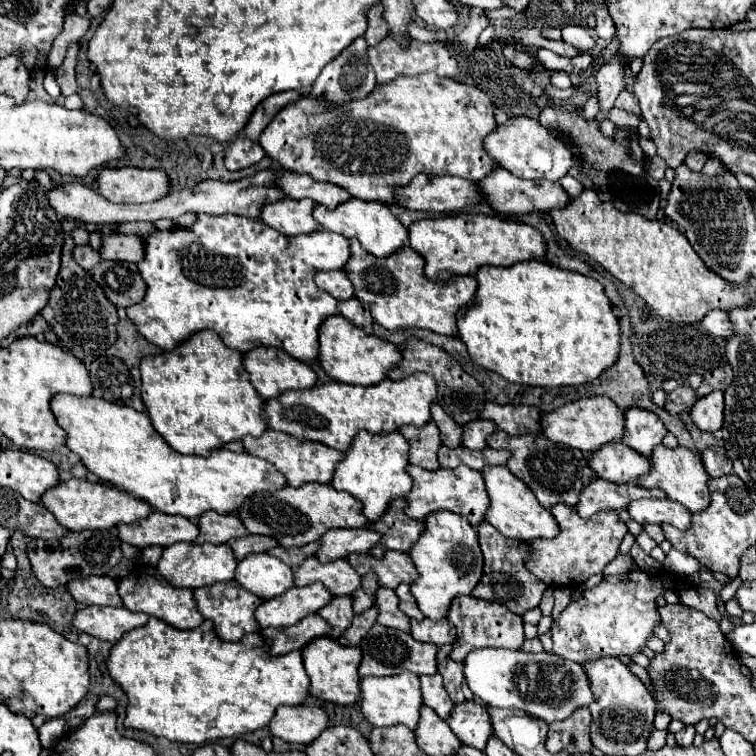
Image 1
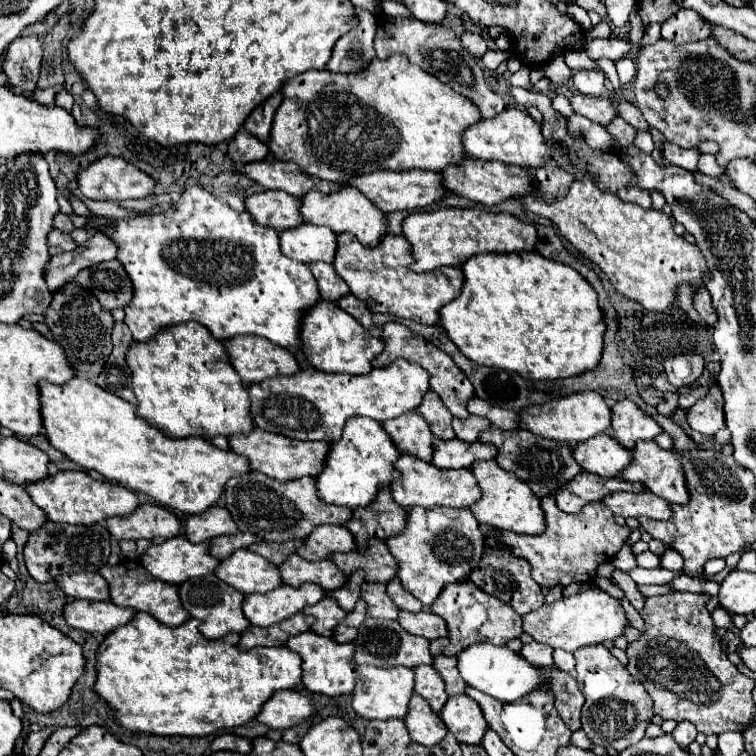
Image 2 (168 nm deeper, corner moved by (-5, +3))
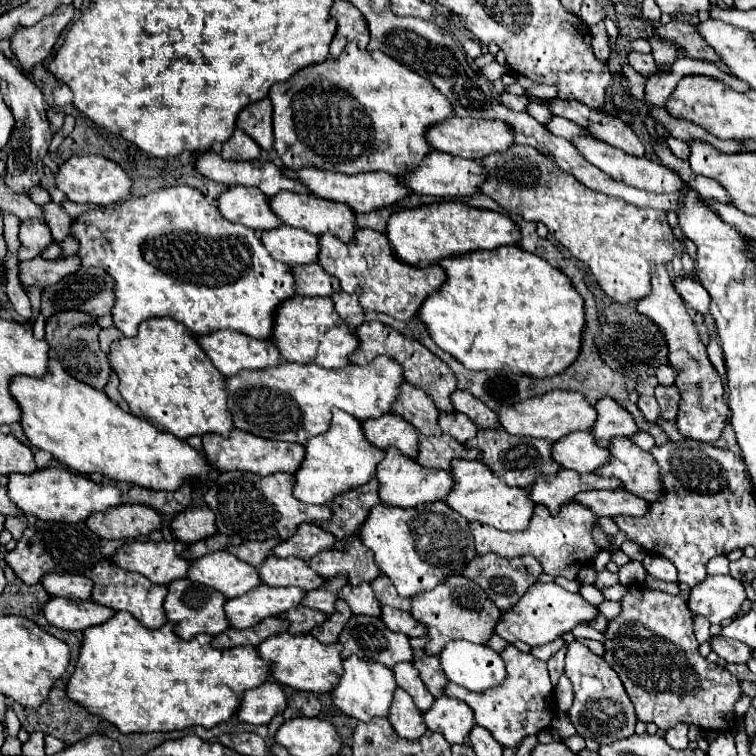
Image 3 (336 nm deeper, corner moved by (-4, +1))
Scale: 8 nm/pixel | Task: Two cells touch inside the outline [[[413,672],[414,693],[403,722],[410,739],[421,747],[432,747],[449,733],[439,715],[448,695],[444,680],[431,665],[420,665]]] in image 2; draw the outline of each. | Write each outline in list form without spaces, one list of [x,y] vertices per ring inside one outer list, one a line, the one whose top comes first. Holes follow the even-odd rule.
[[[420,665],[413,668],[413,672],[414,693],[422,696],[433,712],[440,713],[448,698],[444,680],[431,665]]]
[[[415,693],[410,697],[409,708],[403,722],[406,724],[410,739],[421,747],[434,746],[449,733],[439,713],[433,712],[426,700]]]

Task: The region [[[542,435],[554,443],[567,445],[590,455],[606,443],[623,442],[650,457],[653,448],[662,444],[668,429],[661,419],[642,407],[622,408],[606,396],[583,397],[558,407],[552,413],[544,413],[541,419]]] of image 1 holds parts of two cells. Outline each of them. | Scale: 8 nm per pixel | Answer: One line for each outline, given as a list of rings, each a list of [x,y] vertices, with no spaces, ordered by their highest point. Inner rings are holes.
[[[606,396],[583,397],[558,407],[552,413],[544,413],[541,419],[542,435],[554,443],[567,445],[590,455],[606,443],[622,442],[625,433],[625,409]]]
[[[642,407],[625,409],[625,429],[623,444],[647,457],[652,455],[654,447],[662,444],[668,432],[655,413]]]

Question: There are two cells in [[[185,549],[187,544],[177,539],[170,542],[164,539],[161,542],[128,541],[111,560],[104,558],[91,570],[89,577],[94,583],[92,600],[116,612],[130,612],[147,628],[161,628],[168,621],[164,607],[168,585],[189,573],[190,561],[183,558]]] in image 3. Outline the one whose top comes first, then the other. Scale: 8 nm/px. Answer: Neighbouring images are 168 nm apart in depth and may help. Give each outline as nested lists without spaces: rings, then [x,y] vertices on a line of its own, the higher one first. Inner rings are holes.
[[[174,539],[168,542],[148,540],[128,541],[123,544],[112,558],[115,565],[129,572],[138,572],[150,582],[169,585],[174,580],[187,577],[190,561],[183,558],[187,544]]]
[[[105,558],[93,567],[89,577],[94,583],[92,600],[98,604],[108,606],[116,612],[130,612],[138,622],[147,628],[158,629],[167,624],[164,602],[168,593],[168,585],[153,584],[146,576],[142,576],[138,572],[123,570],[115,565],[113,559]]]

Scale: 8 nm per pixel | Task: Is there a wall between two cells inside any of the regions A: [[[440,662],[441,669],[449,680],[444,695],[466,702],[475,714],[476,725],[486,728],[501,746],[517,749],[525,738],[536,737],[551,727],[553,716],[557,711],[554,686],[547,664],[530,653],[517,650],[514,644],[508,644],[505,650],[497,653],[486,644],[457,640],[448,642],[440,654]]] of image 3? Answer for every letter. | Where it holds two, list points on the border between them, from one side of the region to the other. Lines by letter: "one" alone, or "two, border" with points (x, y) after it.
A: two, border (500, 653), (506, 675), (496, 688), (480, 692), (471, 691), (453, 681), (449, 682)

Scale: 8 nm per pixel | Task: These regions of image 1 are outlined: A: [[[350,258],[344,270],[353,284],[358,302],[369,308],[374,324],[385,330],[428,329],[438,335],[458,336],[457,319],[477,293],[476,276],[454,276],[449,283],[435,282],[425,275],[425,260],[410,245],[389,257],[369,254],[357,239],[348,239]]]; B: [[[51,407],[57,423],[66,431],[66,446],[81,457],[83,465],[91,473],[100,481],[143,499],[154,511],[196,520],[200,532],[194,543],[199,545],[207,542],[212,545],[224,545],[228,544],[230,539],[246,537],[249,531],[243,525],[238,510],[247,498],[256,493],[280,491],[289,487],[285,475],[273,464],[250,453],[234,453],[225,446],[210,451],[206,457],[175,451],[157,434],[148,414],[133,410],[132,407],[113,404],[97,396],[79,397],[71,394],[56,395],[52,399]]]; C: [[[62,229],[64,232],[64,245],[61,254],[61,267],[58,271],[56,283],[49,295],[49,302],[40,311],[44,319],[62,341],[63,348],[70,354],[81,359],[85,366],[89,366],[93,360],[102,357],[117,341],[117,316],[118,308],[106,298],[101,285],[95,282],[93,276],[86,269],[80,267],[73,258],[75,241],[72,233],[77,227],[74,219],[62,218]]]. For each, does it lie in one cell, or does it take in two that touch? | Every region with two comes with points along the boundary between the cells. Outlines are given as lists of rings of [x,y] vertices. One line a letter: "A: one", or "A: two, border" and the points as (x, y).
A: one
B: two, border (237, 514), (207, 510), (197, 520)
C: one

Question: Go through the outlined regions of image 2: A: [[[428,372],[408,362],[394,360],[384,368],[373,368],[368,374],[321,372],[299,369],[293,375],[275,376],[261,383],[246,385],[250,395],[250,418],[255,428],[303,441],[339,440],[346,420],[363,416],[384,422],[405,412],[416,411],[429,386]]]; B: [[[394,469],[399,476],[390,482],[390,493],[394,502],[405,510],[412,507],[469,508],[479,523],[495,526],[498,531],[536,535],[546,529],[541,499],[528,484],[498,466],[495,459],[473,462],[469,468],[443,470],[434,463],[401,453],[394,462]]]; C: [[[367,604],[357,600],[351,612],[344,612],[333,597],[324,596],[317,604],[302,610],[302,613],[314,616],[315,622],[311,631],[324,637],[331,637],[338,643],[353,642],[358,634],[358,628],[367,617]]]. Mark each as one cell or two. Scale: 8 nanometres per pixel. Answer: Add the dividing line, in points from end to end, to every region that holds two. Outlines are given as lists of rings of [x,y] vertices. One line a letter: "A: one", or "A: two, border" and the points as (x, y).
A: one
B: two, border (469, 468), (480, 488), (481, 494), (468, 507)
C: two, border (346, 612), (344, 618), (332, 630), (331, 637)

